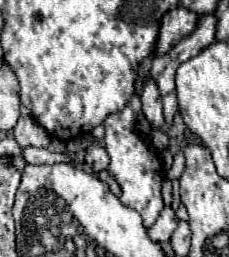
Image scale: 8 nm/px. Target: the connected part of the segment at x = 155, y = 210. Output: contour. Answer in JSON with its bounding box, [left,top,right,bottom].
[104,94,164,228]

